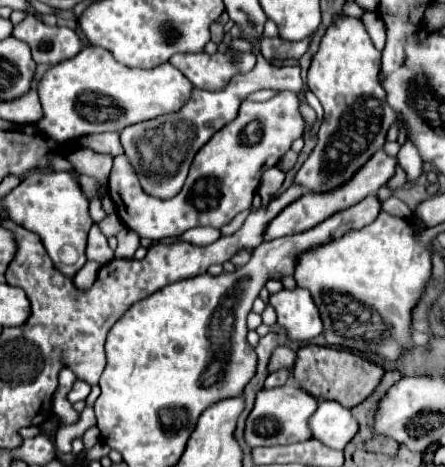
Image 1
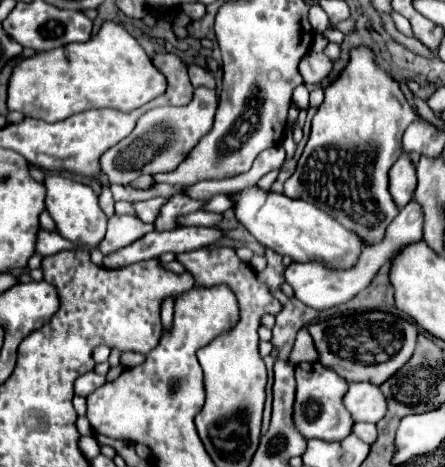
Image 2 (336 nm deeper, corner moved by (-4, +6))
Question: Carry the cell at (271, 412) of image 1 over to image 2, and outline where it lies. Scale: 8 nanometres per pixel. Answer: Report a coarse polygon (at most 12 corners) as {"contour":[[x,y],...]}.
{"contour":[[318,362],[296,366],[296,428],[344,440],[348,382]]}

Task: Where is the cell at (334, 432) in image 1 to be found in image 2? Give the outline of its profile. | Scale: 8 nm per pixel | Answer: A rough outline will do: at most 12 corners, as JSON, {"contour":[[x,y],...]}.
{"contour":[[352,382],[344,404],[354,422],[380,422],[384,394],[370,382]]}

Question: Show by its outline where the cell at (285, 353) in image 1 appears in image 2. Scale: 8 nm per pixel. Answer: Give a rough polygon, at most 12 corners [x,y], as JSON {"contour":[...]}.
{"contour":[[306,328],[296,336],[290,354],[292,364],[314,362],[318,352]]}

